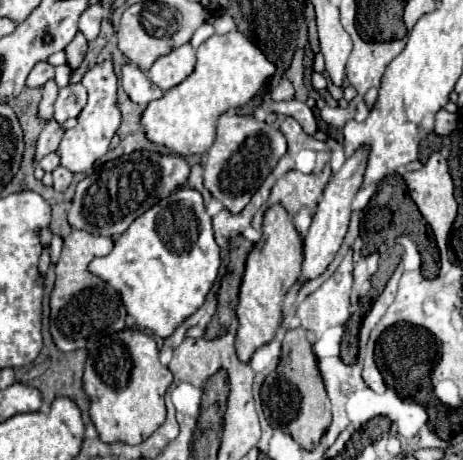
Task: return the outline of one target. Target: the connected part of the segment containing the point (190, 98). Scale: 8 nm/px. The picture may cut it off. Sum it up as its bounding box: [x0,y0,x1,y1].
[139,30,275,156]

